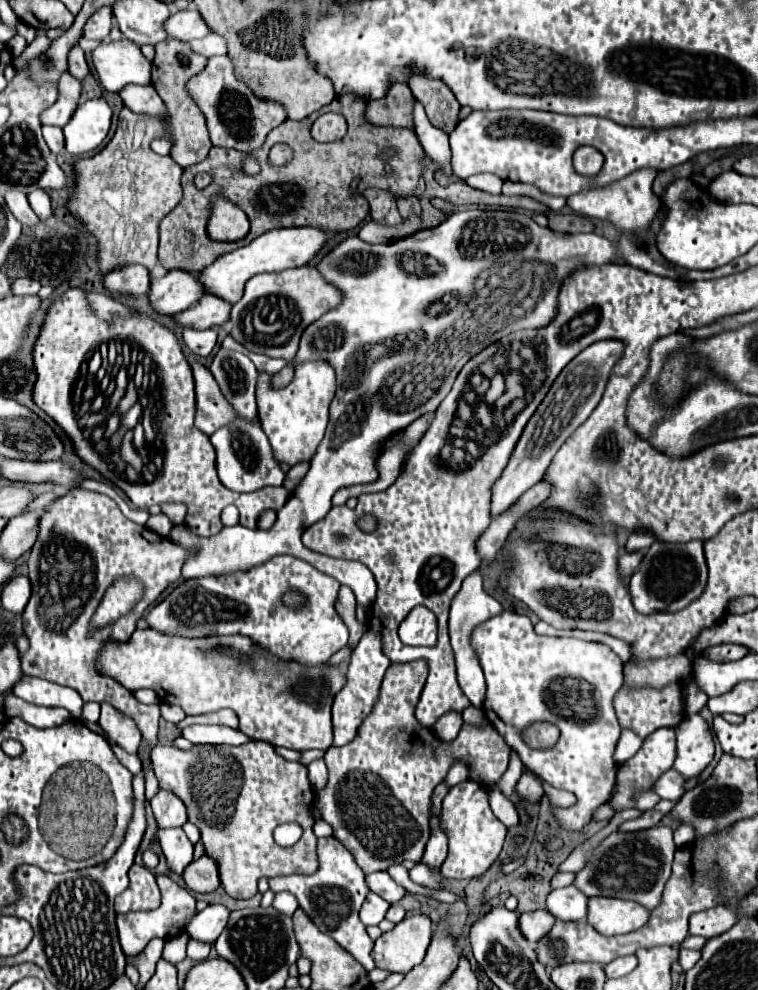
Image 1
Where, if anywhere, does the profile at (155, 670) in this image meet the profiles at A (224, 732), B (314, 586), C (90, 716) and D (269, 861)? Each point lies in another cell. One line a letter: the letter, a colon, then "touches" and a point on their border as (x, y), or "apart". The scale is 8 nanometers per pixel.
A: touches (244, 734)
B: touches (239, 634)
C: apart
D: touches (264, 740)

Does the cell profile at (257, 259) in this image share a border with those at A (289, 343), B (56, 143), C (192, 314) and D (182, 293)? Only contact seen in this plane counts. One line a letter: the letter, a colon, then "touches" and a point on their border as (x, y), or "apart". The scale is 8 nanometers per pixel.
A: touches (267, 272)
B: apart
C: touches (221, 297)
D: touches (203, 283)

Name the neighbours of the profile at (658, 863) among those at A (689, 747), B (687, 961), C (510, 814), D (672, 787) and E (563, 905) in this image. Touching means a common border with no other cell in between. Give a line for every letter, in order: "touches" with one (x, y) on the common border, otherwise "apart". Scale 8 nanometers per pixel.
A: apart
B: apart
C: apart
D: apart
E: touches (581, 890)

